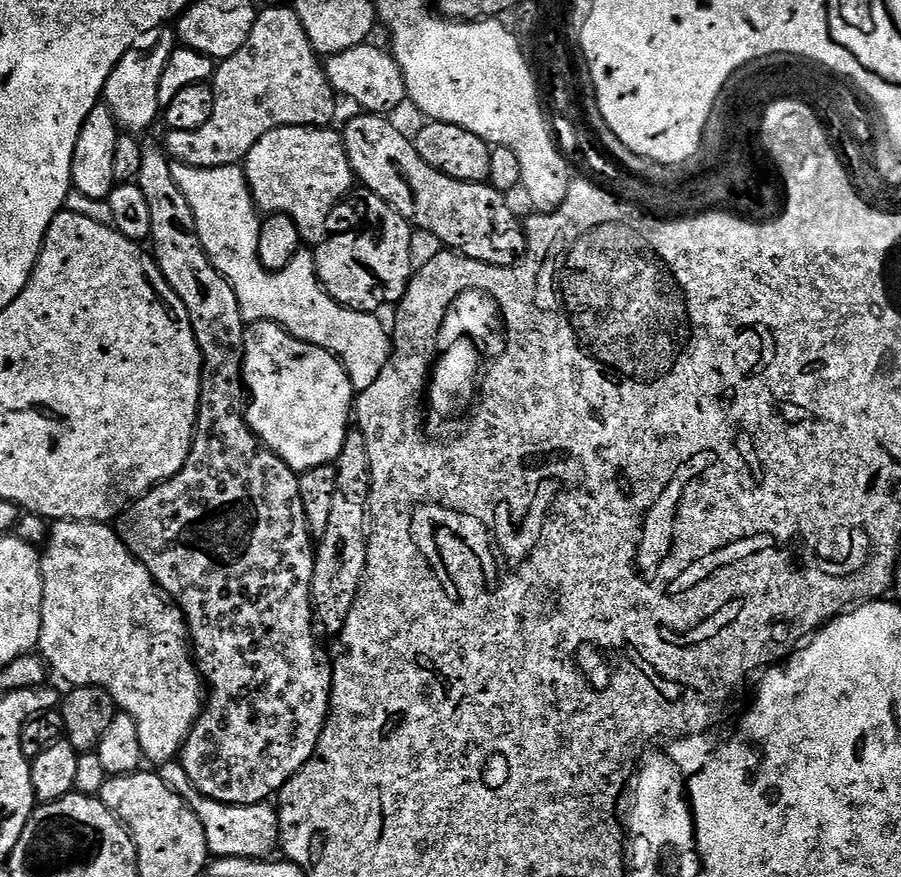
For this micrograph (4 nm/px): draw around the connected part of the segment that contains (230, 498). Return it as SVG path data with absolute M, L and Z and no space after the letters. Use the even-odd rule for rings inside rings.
M145 143L142 147L142 170L138 177L138 183L142 194L146 194L146 203L150 206L150 226L152 234L150 237L151 255L159 266L160 272L166 278L166 282L178 294L178 298L186 306L186 314L190 314L190 326L194 330L194 338L200 347L200 357L204 360L204 372L200 376L200 409L196 415L196 435L192 438L192 449L178 474L174 474L168 480L151 488L136 503L124 509L124 515L115 521L116 533L122 538L122 542L150 570L150 574L156 579L165 596L171 598L175 604L184 612L188 622L188 635L194 653L197 668L200 669L201 677L207 688L206 703L200 713L192 733L184 740L184 746L180 750L178 763L189 775L190 782L209 798L220 803L232 805L263 804L271 801L279 793L282 786L314 754L318 746L318 738L328 721L328 707L332 704L332 668L320 661L320 644L316 641L317 625L314 623L312 610L312 575L316 565L316 554L314 551L314 537L308 531L308 519L302 510L302 494L298 494L300 478L293 472L282 458L274 455L270 449L265 448L256 439L248 424L246 415L246 389L244 386L244 329L246 321L240 313L238 298L230 286L230 282L218 269L212 265L210 258L204 253L204 247L196 237L194 214L190 210L190 202L186 202L186 194L178 190L172 173L173 161L156 144Z

